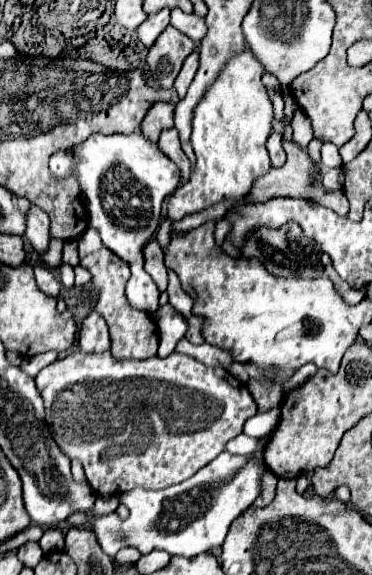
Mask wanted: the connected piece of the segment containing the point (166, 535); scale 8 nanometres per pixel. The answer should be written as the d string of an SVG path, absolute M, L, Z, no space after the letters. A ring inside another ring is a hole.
M276 426L270 434L258 440L258 450L250 456L222 452L218 458L198 470L198 474L180 484L154 492L132 492L128 520L120 520L116 514L92 518L90 528L96 532L102 550L108 556L116 556L116 552L124 546L136 546L142 554L160 548L170 556L192 558L212 550L214 546L222 546L232 520L238 518L238 514L242 514L262 494L262 476L266 474L264 450L274 430Z

